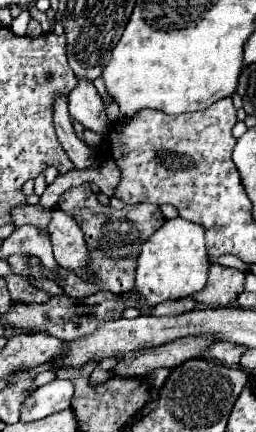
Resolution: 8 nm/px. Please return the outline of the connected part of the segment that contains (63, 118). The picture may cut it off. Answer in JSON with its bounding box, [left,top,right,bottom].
[54,95,96,169]

